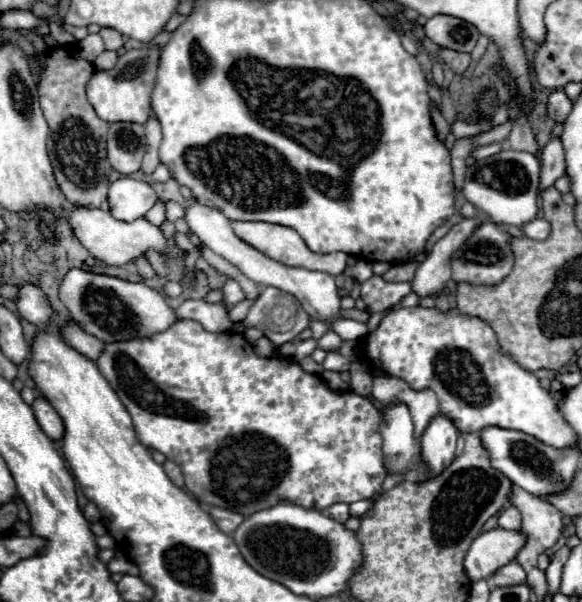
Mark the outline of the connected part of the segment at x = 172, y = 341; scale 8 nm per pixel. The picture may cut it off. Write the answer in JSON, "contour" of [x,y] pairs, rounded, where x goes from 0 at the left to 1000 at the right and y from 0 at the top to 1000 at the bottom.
{"contour":[[[306,532],[292,548],[265,555],[261,561],[182,571],[179,588],[168,598],[168,611],[179,621],[179,628],[189,635],[189,641],[196,645],[196,651],[203,654],[203,661],[210,664],[216,681],[223,684],[237,731],[247,741],[278,751],[289,764],[302,767],[309,774],[313,787],[316,787],[323,817],[330,817],[351,837],[405,847],[416,857],[430,857],[430,854],[436,854],[450,844],[464,844],[481,831],[498,831],[498,834],[522,841],[522,844],[560,847],[564,841],[570,841],[577,834],[605,837],[605,834],[629,831],[629,827],[643,824],[653,814],[653,807],[663,794],[663,781],[660,781],[660,771],[656,771],[656,751],[653,751],[656,728],[649,721],[653,691],[649,691],[646,674],[632,661],[625,661],[612,651],[601,651],[601,648],[570,651],[553,628],[522,618],[509,601],[502,601],[495,595],[450,595],[450,591],[443,591],[416,555],[399,555],[399,551],[395,555],[388,555],[388,551],[368,555],[368,551],[354,551],[333,532]]]}

